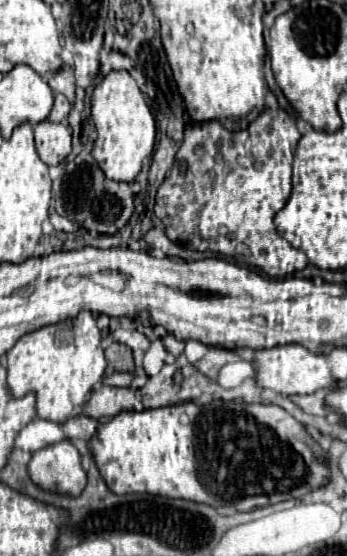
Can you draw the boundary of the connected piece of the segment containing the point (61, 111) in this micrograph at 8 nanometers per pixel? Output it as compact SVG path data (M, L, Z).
M56 93L56 95L54 95L54 107L52 107L48 119L50 119L52 123L60 123L64 117L68 117L68 113L70 113L70 103L68 103L68 99L66 99L64 95Z

